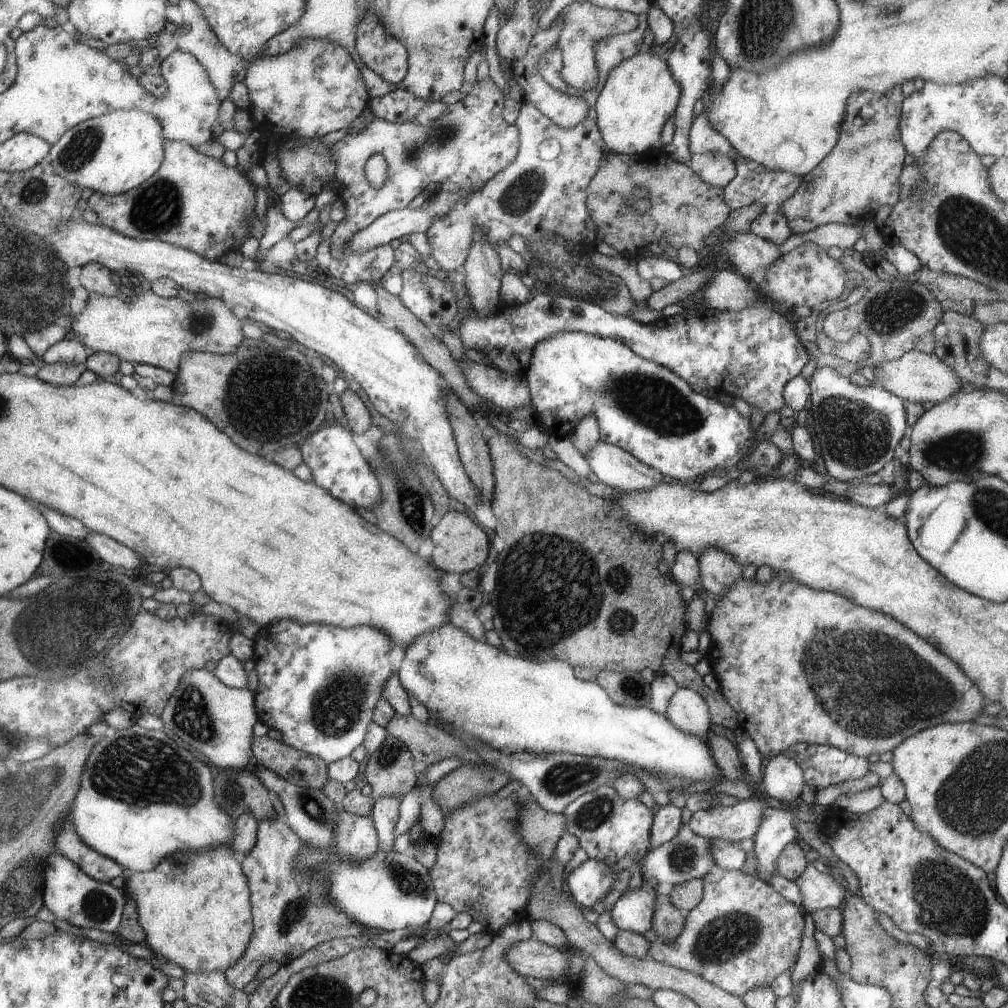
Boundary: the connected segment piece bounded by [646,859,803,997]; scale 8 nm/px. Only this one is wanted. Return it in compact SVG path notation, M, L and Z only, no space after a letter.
M712 859L702 879L702 901L685 916L679 938L669 944L651 943L646 956L660 964L697 974L724 992L741 997L755 986L770 986L773 979L795 962L801 936L803 916L795 904L787 902L761 879L743 874L740 870L719 867Z

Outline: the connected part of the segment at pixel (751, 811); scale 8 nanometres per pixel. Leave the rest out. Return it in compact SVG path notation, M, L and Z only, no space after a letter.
M751 791L745 800L738 800L733 806L722 807L717 805L713 810L699 810L691 814L687 828L696 836L709 839L723 839L737 844L743 839L753 838L755 830L759 828L764 803L761 797Z

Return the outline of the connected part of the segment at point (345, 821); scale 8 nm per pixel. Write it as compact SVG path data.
M337 810L337 824L335 824L335 844L333 846L337 856L349 858L351 862L365 860L375 854L378 848L375 828L370 816L353 816Z

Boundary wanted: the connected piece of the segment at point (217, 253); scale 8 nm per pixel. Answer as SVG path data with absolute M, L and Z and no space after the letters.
M166 141L165 158L153 177L142 185L124 194L93 194L89 206L95 210L101 225L119 230L121 234L136 240L161 240L173 247L195 252L202 258L221 261L224 255L238 250L249 238L249 228L245 224L245 212L253 211L255 190L251 181L236 167L228 168L220 159L199 154L185 142Z

